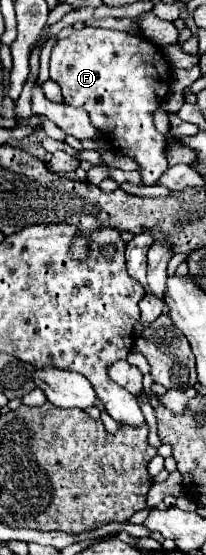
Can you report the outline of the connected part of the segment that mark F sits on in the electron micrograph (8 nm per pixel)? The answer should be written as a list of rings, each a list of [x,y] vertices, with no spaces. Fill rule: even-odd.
[[[85,26],[81,30],[73,30],[69,38],[61,38],[51,52],[51,80],[61,86],[65,102],[87,110],[93,126],[109,140],[113,140],[113,148],[123,156],[131,156],[141,166],[143,184],[147,186],[157,184],[159,176],[167,170],[167,140],[165,134],[157,132],[153,114],[161,104],[161,96],[165,98],[169,92],[169,72],[169,62],[165,60],[159,46],[145,40],[143,36],[131,36],[129,32]]]

